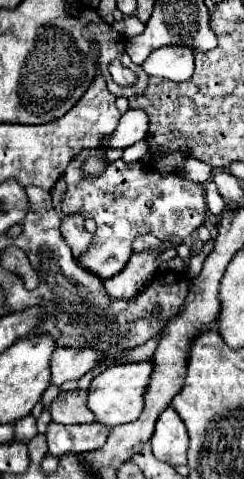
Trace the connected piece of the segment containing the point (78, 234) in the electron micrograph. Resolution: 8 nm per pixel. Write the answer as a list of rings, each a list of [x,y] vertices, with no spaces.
[[[65,215],[65,219],[61,221],[63,239],[71,247],[75,259],[79,259],[89,249],[91,239],[93,239],[93,235],[85,229],[83,223],[85,223],[83,215]]]

